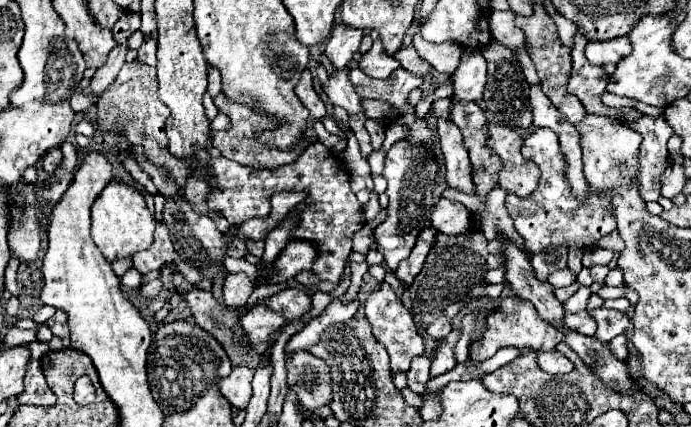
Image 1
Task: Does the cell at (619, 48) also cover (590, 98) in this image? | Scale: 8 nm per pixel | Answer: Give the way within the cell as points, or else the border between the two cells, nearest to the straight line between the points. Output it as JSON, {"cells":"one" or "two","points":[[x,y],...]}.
{"cells":"two","points":[[588,41],[585,48],[585,56],[587,57],[587,60],[592,65],[603,67]]}

